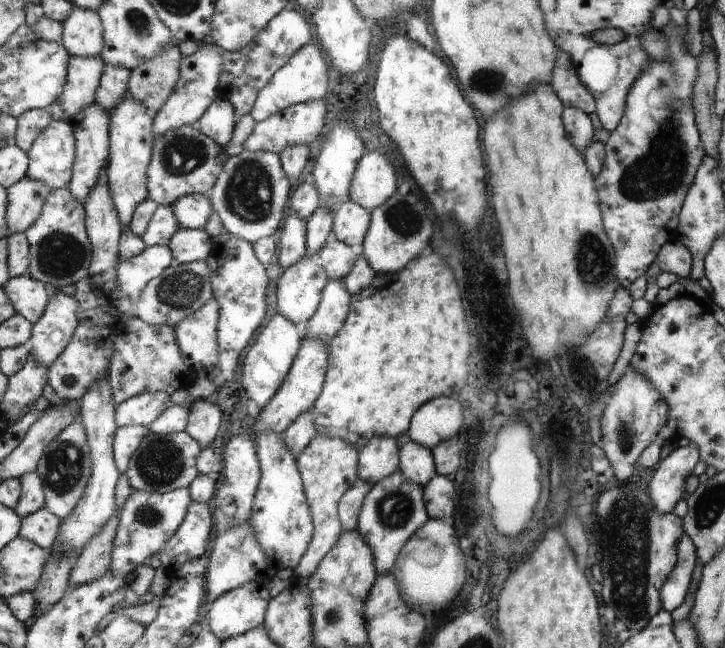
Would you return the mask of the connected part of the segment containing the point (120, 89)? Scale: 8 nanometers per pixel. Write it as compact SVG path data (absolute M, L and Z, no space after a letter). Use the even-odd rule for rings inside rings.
M108 64L97 94L98 104L102 104L108 112L112 113L112 110L128 96L131 76L132 70L124 66Z

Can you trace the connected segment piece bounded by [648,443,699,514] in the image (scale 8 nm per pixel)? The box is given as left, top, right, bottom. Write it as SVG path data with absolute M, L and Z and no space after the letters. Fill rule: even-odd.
M690 443L672 451L654 468L648 496L660 514L672 514L676 504L685 497L686 480L698 461L698 446Z

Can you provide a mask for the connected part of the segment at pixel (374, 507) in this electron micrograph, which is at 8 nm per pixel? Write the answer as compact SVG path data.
M400 471L373 484L363 500L356 530L370 546L375 558L376 574L390 574L406 541L430 519L426 514L423 486L410 482Z

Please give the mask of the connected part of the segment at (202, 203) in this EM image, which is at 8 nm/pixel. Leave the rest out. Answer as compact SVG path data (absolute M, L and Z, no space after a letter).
M190 194L180 198L171 207L174 218L182 229L203 229L213 210L211 199L202 194Z

